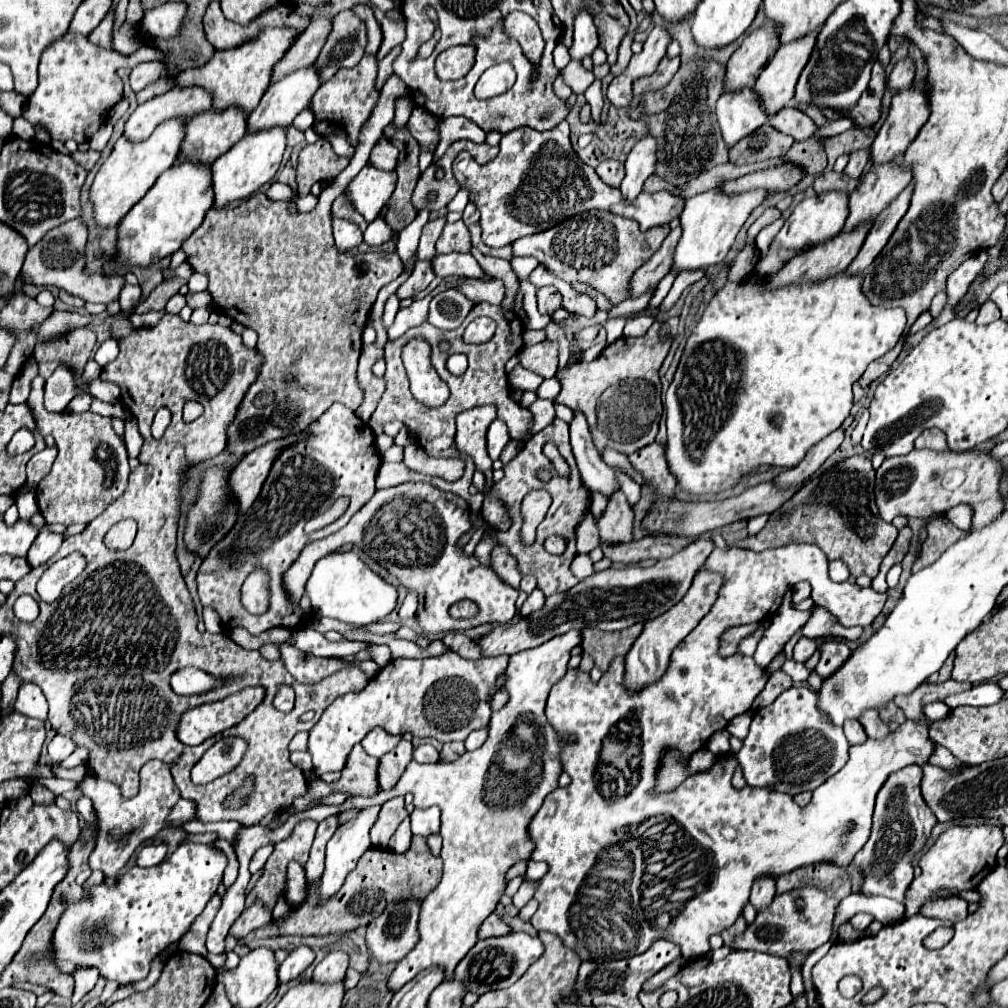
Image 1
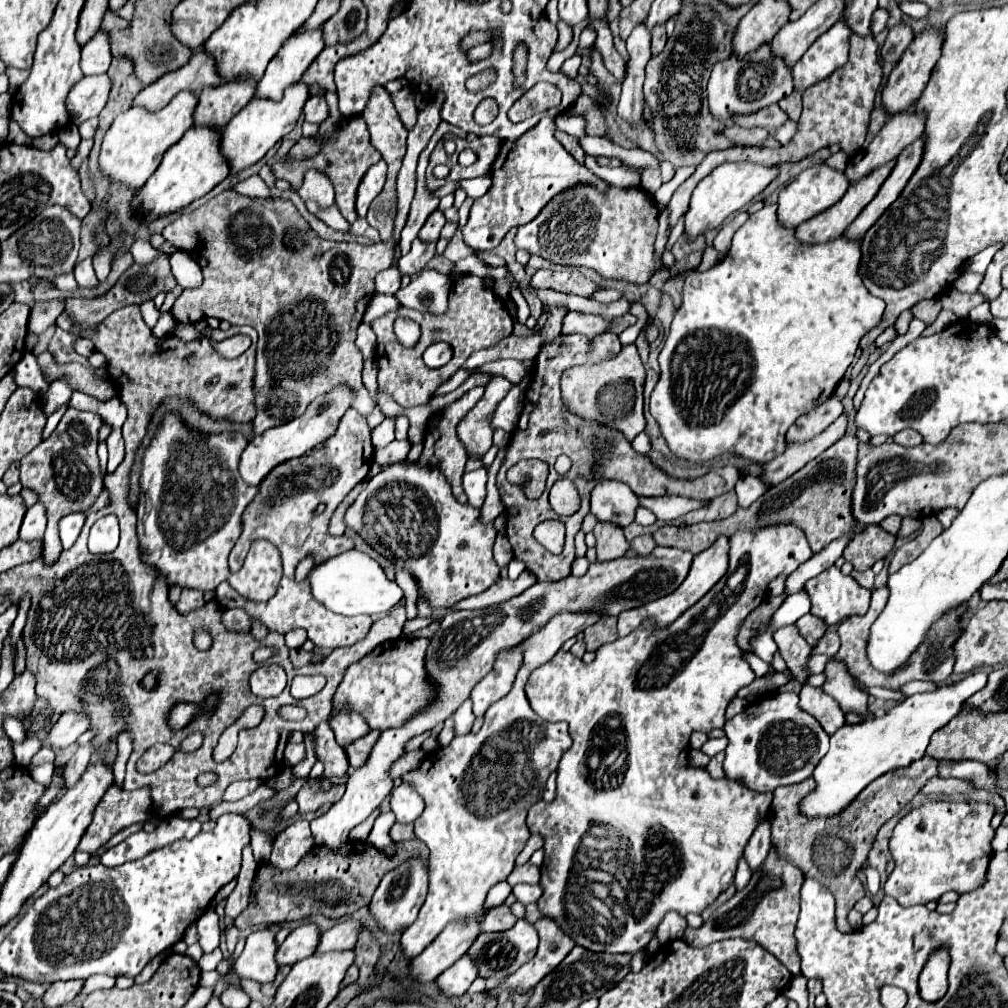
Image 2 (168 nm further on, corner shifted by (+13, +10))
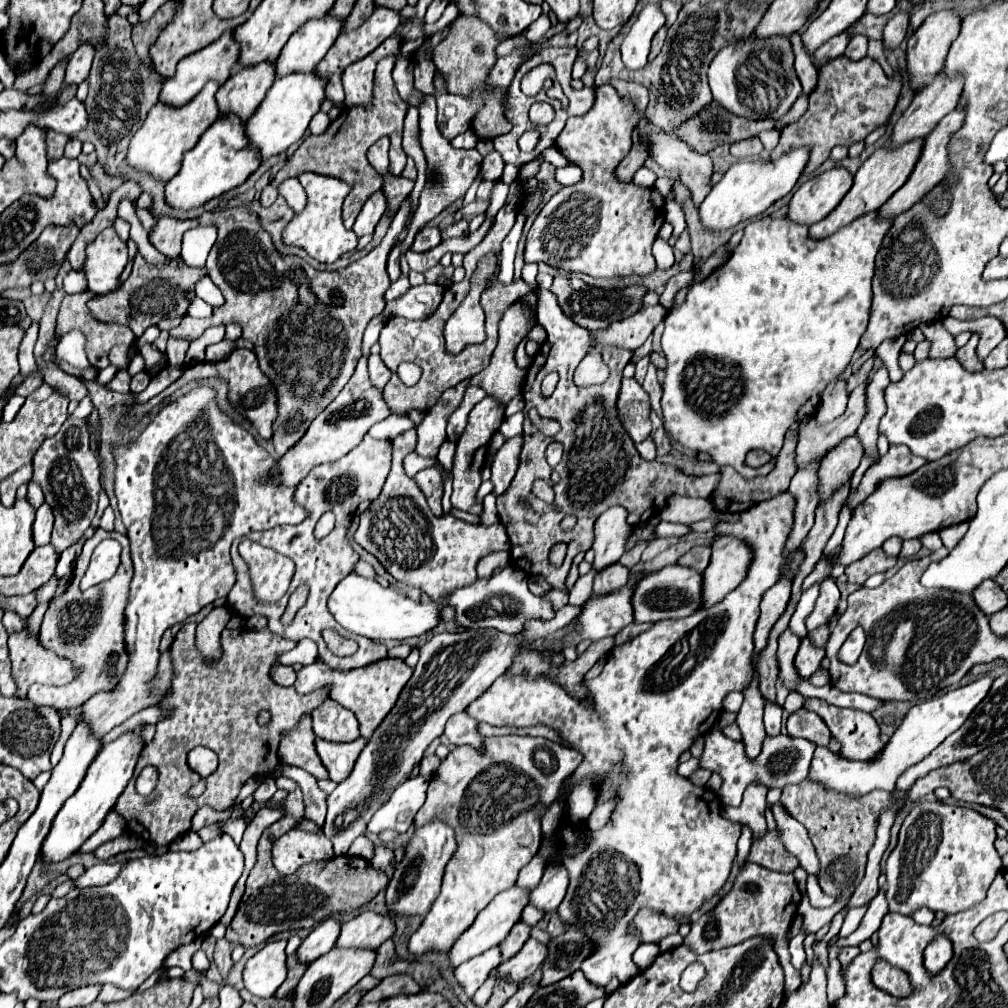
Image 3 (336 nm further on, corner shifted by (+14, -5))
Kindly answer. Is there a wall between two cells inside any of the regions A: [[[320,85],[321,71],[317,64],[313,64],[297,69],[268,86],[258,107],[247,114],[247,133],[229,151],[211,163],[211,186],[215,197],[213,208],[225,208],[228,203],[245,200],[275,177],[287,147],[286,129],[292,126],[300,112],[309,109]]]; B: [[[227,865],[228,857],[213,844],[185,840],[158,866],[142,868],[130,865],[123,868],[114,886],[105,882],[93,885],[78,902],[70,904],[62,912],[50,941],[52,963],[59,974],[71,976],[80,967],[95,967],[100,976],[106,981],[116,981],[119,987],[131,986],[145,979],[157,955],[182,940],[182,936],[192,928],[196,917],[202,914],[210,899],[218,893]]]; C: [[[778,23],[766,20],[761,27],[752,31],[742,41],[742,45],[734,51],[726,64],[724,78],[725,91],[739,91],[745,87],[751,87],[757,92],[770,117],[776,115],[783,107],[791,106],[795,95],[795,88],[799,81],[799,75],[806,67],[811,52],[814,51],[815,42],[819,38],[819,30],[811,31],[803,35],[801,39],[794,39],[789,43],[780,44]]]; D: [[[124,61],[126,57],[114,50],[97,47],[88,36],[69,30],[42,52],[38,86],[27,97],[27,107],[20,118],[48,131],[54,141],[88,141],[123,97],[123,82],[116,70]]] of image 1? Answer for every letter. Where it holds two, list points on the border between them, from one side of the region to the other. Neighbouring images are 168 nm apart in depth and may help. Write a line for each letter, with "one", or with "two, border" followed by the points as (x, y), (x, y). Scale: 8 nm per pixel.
A: two, border (286, 128), (276, 125), (262, 130), (247, 132)
B: one
C: two, border (780, 44), (761, 69), (752, 85), (753, 87)
D: one

